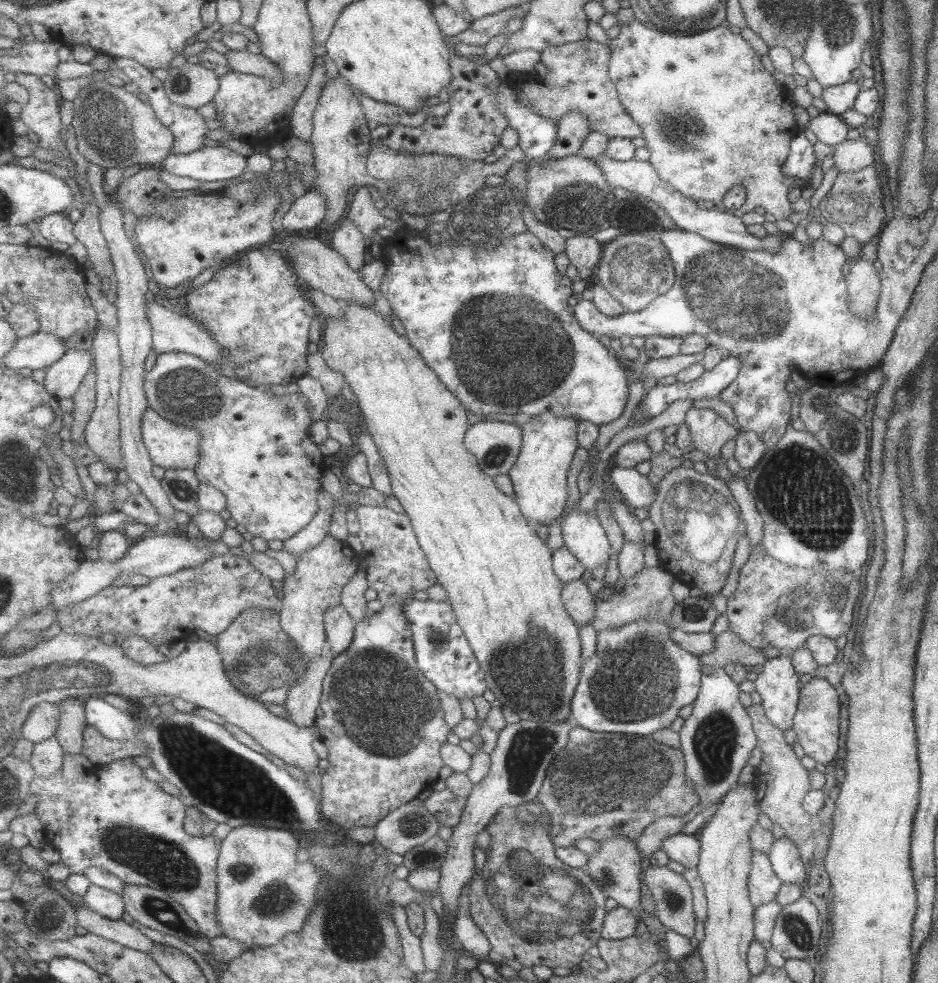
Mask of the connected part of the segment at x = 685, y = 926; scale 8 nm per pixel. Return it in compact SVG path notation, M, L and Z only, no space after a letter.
M649 865L642 872L642 885L651 893L659 924L688 939L693 937L692 892L682 874L672 872L665 865Z

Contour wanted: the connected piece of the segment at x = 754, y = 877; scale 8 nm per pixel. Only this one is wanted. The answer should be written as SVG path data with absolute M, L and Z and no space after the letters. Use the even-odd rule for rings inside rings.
M752 850L747 890L754 908L773 901L781 885L781 881L773 873L768 856L758 850Z

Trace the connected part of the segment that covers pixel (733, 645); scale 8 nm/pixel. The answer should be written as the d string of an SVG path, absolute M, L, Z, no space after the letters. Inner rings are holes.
M726 629L714 636L714 645L709 652L698 654L698 661L702 666L722 668L728 662L751 666L762 665L766 659L760 649L746 645L735 633Z

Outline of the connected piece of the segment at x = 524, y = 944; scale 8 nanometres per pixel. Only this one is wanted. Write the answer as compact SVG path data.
M535 799L521 807L505 807L487 826L491 835L491 858L486 859L481 872L471 882L470 899L475 922L484 930L492 944L492 952L487 959L493 965L504 965L503 958L517 960L524 966L577 967L581 956L596 946L603 936L601 929L608 914L603 907L605 893L592 883L583 868L561 864L555 856L557 846L548 834L551 815L545 804Z

